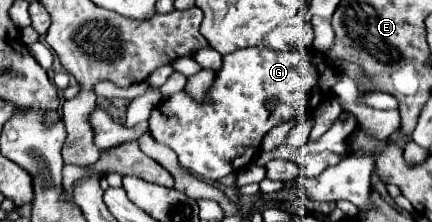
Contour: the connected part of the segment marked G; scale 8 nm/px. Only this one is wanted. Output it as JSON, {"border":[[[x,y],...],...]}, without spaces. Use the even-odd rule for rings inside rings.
{"border":[[[265,46],[235,50],[223,56],[221,70],[217,70],[207,92],[207,100],[211,102],[197,102],[191,94],[181,90],[153,108],[149,116],[149,130],[157,142],[169,146],[177,154],[179,164],[185,170],[215,182],[253,162],[263,136],[279,122],[289,120],[291,106],[299,98],[307,98],[309,106],[317,104],[311,102],[309,96],[319,84],[319,70],[313,58],[315,54],[311,54],[309,76],[307,52],[275,52]],[[271,96],[279,100],[273,114],[269,114],[263,106]]]}

